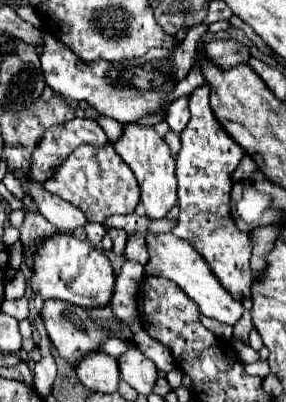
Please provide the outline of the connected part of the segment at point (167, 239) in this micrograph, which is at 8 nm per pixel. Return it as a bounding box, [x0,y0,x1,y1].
[145,233,245,325]

